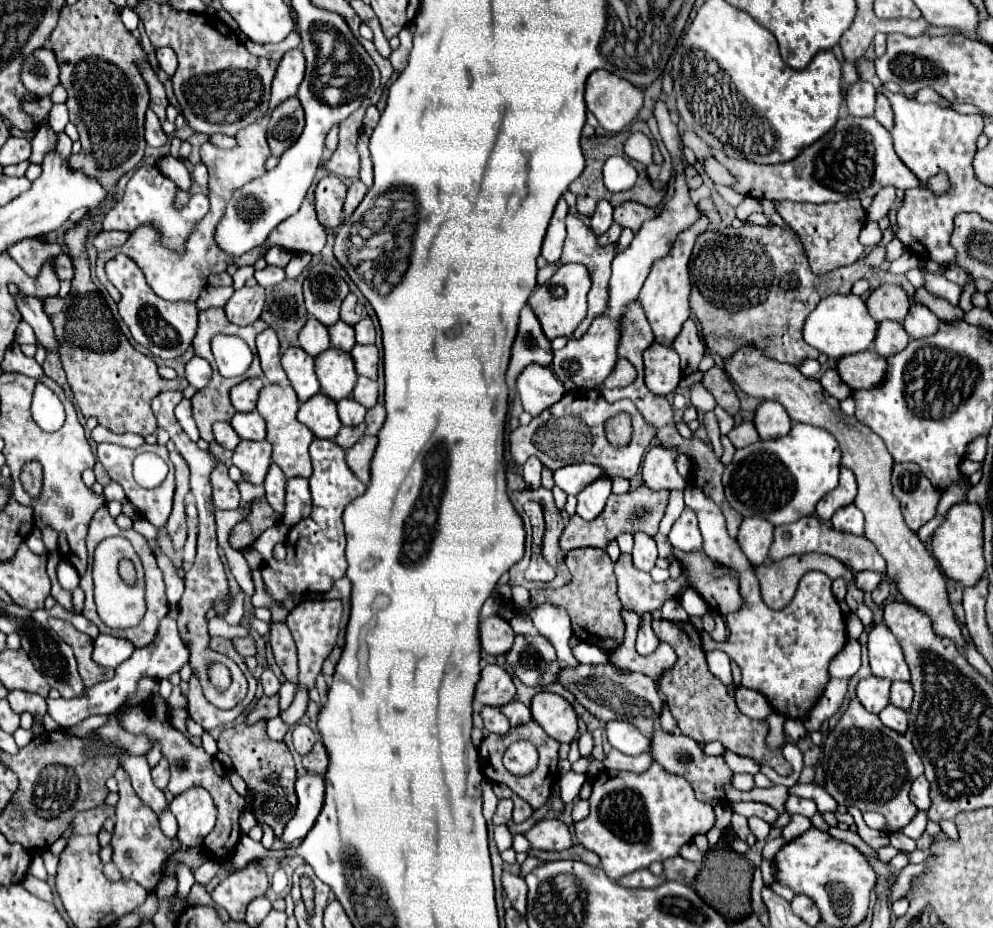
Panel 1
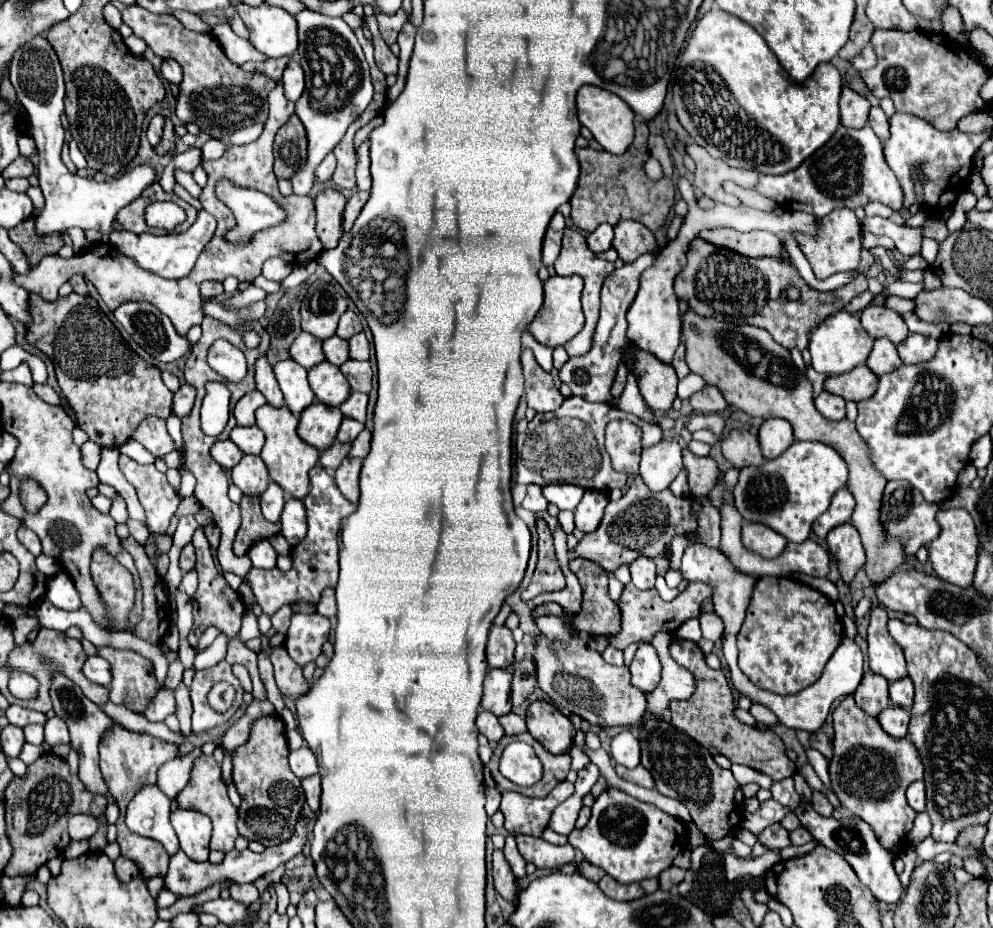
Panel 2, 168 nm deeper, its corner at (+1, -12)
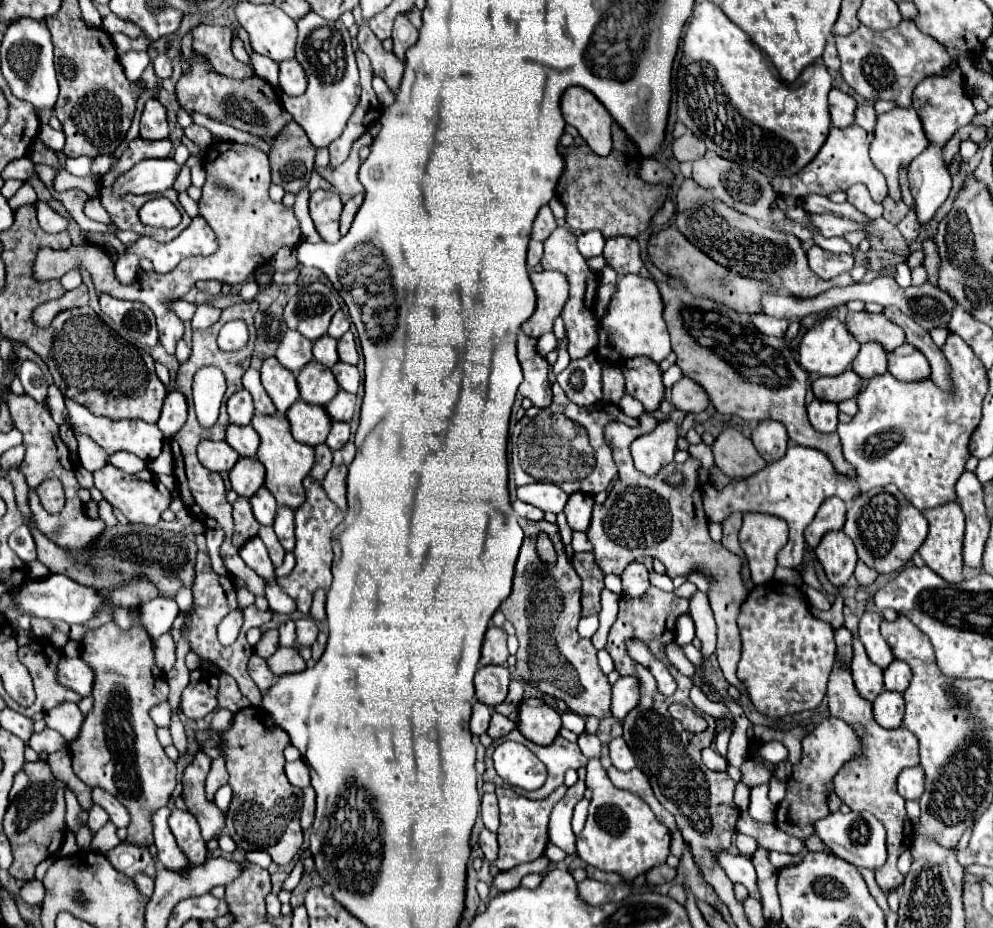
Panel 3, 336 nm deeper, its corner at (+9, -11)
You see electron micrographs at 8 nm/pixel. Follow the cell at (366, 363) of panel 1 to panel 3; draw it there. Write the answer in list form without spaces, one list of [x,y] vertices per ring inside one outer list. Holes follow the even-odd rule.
[[[338,361],[338,363],[332,367],[332,373],[334,373],[338,385],[340,385],[344,391],[348,391],[348,393],[356,393],[356,391],[358,391],[360,373],[358,373],[358,367],[356,367],[356,365],[348,365],[348,363]]]

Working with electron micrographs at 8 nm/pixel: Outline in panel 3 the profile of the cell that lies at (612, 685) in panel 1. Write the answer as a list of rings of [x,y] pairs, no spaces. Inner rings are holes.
[[[520,517],[520,527],[524,529],[524,543],[514,575],[514,587],[510,597],[500,605],[500,611],[506,615],[506,619],[516,627],[516,637],[520,641],[518,647],[518,661],[516,671],[522,677],[524,683],[536,687],[544,695],[550,695],[552,699],[562,699],[570,711],[582,715],[582,717],[612,717],[610,711],[610,695],[612,685],[608,677],[602,673],[596,661],[596,649],[590,639],[582,639],[576,631],[576,625],[580,621],[580,577],[572,569],[564,545],[558,533],[558,527],[548,521],[530,521]],[[544,531],[550,535],[558,561],[550,569],[540,565],[540,559],[536,555],[536,535]],[[538,593],[538,599],[536,599]],[[538,617],[538,623],[532,619]]]

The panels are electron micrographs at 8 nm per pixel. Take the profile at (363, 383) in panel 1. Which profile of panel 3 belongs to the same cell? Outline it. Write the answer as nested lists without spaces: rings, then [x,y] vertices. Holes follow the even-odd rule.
[[[340,389],[338,395],[326,405],[326,411],[332,417],[332,421],[350,421],[354,415],[354,403],[356,403],[356,395]]]

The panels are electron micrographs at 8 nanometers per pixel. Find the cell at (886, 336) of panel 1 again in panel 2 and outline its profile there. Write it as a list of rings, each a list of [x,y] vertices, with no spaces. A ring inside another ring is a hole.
[[[876,340],[874,342],[874,348],[866,360],[866,366],[876,374],[876,376],[882,376],[882,374],[888,374],[896,368],[902,366],[902,360],[896,352],[896,346],[890,342],[890,340]]]

